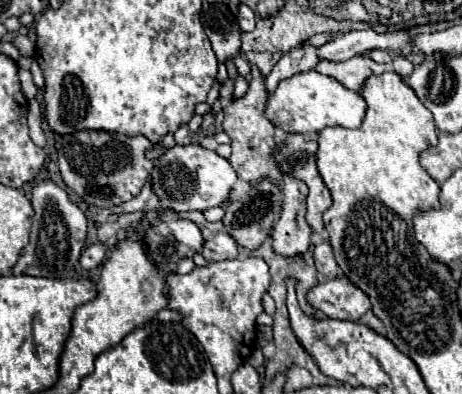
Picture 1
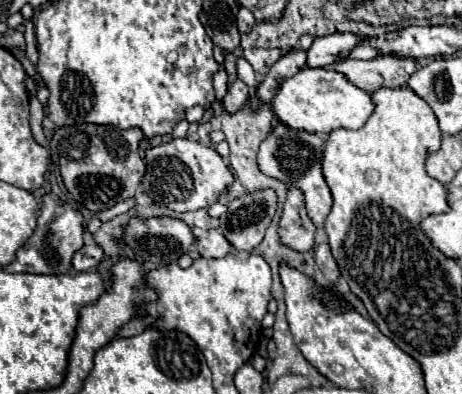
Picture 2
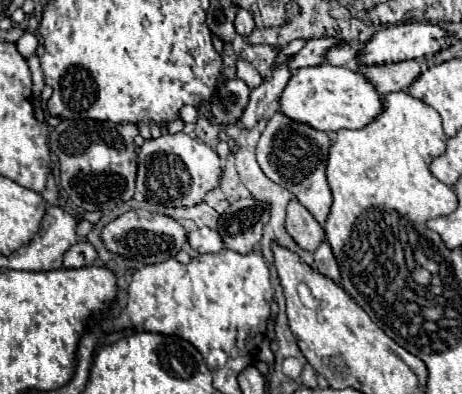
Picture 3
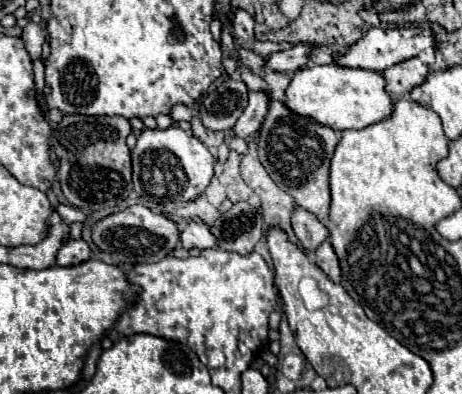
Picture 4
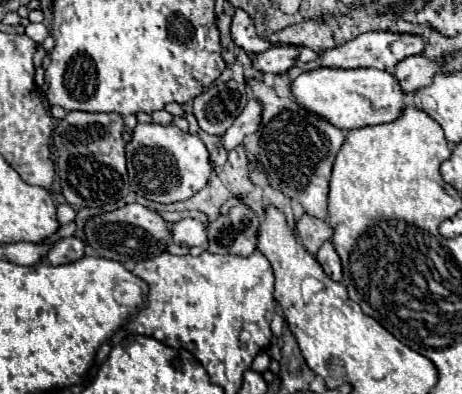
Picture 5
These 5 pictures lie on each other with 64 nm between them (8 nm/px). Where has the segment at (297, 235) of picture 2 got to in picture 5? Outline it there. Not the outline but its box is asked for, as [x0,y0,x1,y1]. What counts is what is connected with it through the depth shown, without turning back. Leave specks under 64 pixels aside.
[296,214,332,254]

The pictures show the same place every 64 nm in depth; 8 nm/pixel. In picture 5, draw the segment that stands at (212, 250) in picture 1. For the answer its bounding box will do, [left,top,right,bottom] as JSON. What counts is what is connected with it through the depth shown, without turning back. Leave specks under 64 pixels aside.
[170,218,208,246]

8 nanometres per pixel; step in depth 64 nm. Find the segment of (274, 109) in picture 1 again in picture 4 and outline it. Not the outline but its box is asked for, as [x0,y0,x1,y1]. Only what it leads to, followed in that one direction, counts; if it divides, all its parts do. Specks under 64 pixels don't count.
[286,64,394,132]

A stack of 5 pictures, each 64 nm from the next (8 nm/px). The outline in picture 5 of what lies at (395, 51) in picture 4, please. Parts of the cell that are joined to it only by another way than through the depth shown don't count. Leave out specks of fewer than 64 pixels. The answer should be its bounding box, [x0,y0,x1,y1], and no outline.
[288,30,426,80]

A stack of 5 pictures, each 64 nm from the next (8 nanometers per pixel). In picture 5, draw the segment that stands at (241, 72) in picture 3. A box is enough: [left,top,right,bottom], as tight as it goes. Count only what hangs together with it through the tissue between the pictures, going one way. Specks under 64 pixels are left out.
[246,80,344,218]

